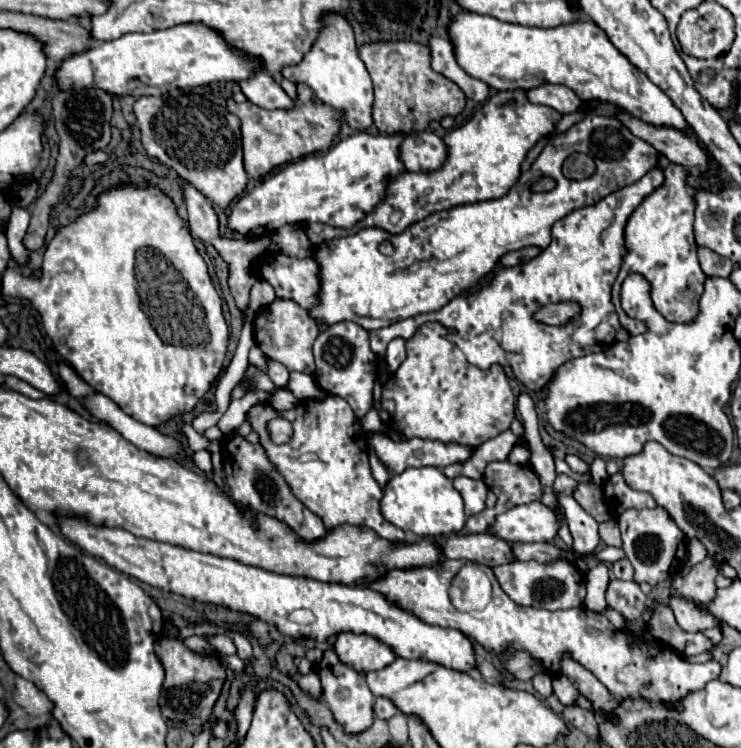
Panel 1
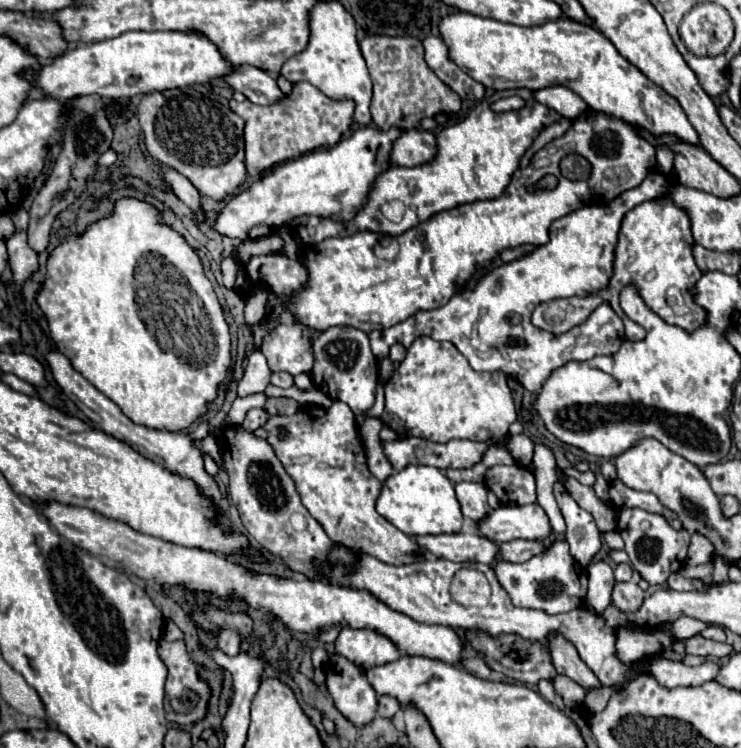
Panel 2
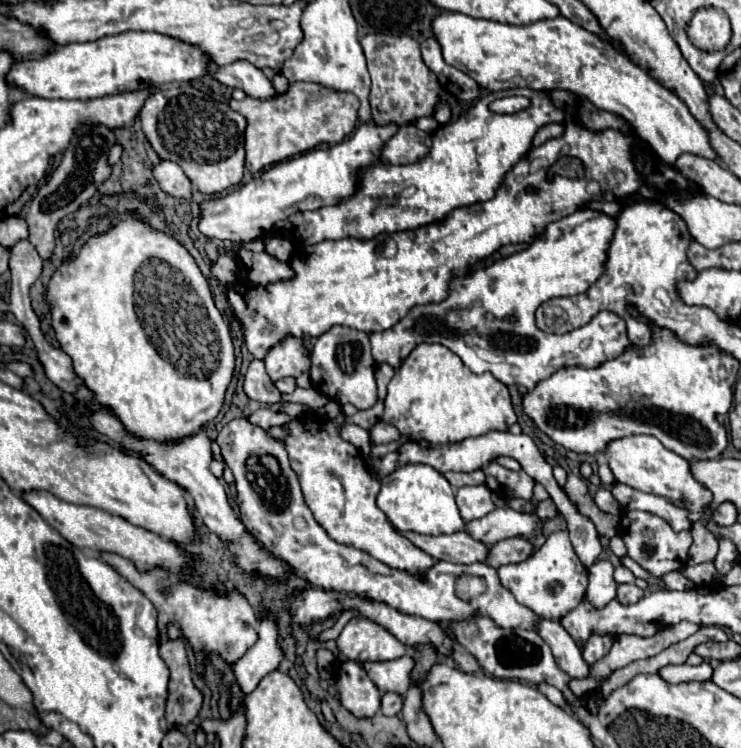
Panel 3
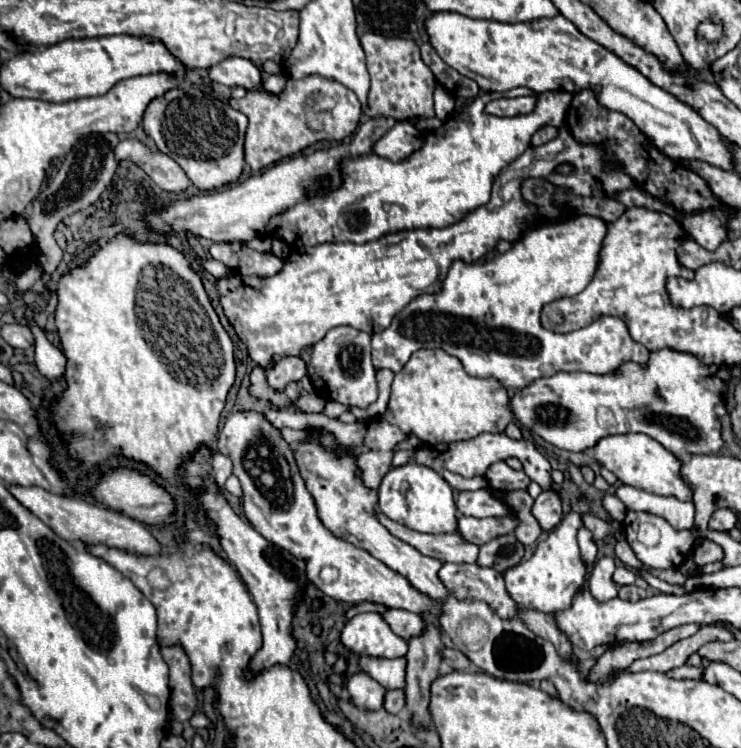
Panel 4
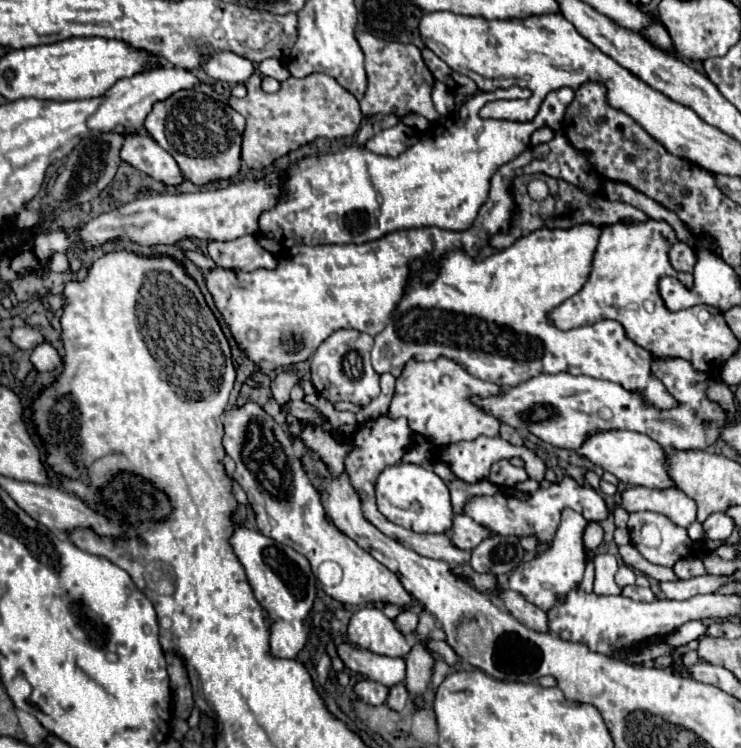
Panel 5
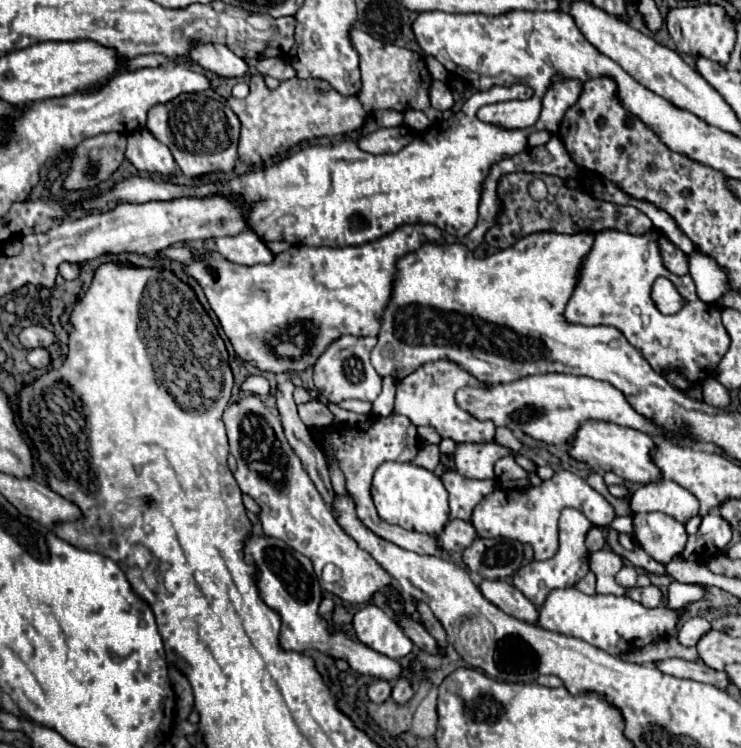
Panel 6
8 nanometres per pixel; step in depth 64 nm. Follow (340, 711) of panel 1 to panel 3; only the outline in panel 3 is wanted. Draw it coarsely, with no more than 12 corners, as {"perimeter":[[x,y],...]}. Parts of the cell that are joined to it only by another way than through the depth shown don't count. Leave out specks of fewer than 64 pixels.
{"perimeter":[[358,662],[336,668],[340,704],[356,718],[380,710],[380,690]]}

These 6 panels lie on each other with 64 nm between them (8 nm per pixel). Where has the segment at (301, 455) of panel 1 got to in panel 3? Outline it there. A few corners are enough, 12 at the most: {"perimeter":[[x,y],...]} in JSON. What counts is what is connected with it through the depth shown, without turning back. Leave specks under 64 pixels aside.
{"perimeter":[[304,412],[280,442],[332,540],[420,576],[434,564],[376,506],[380,482]]}

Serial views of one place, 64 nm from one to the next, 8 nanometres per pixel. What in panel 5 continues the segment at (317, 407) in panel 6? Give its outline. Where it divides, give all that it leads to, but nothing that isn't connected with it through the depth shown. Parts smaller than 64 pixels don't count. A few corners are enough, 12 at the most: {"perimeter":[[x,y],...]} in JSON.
{"perimeter":[[288,402],[296,418],[312,426],[324,424],[324,420],[306,402]]}

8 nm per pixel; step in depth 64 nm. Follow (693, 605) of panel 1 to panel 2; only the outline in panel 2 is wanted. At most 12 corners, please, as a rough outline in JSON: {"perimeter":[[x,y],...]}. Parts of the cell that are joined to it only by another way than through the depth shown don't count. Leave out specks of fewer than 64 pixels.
{"perimeter":[[682,614],[672,624],[676,638],[700,634],[708,622]]}

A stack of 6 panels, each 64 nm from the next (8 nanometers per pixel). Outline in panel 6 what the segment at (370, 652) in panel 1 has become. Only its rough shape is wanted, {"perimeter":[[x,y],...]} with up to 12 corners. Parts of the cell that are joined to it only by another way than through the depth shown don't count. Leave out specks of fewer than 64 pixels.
{"perimeter":[[376,604],[354,614],[356,638],[388,658],[412,652],[410,638]]}

